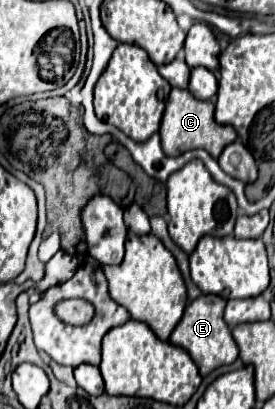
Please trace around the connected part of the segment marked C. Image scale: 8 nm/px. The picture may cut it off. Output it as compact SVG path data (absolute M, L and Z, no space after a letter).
M173 88L169 98L167 98L167 108L163 114L163 122L161 122L161 146L165 150L165 154L169 156L179 156L187 150L195 150L195 148L203 148L207 150L213 158L219 158L219 154L223 152L223 148L231 142L237 140L237 132L233 130L233 126L221 126L215 122L213 118L215 114L215 104L213 102L203 102L191 96L189 90L181 90L181 88Z

